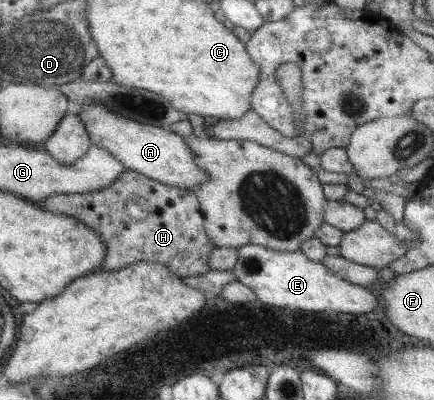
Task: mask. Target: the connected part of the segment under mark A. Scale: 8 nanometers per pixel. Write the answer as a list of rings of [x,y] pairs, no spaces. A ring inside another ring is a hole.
[[[100,104],[81,106],[81,111],[77,113],[77,116],[80,117],[88,132],[90,143],[107,150],[126,170],[141,173],[141,175],[165,185],[185,189],[193,187],[193,185],[201,185],[209,179],[207,173],[194,163],[184,138],[179,137],[177,133],[172,133],[171,130],[129,121],[125,117],[106,111],[106,108]]]

